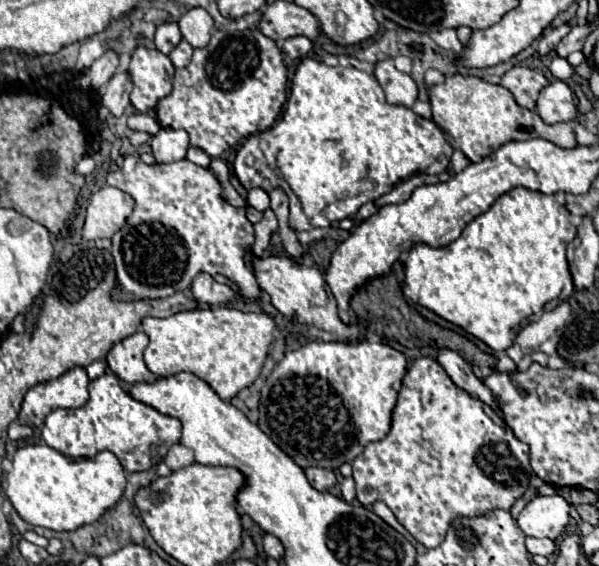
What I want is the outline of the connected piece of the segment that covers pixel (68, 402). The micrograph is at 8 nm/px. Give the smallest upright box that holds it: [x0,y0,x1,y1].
[20,366,88,426]

